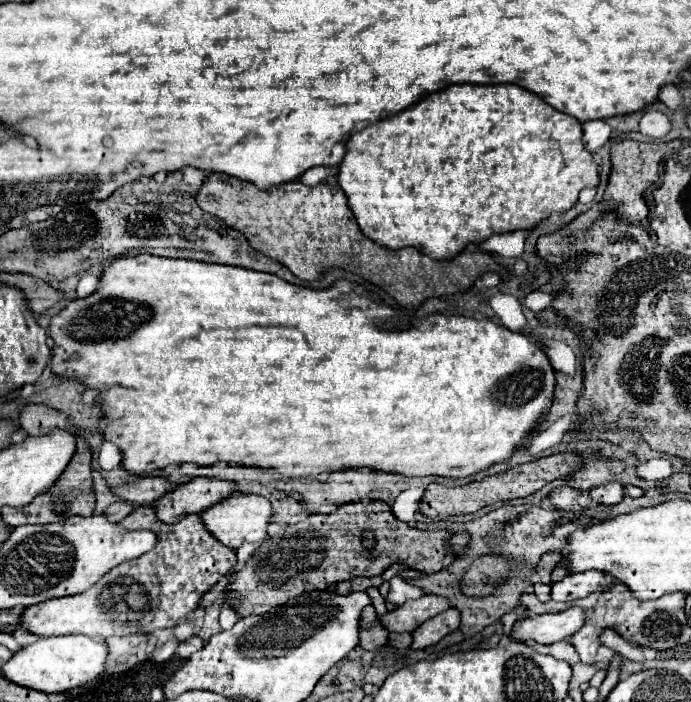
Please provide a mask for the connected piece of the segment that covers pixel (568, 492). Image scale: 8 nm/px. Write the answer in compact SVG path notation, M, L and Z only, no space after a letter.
M560 488L556 492L556 496L552 498L552 502L556 504L558 510L582 510L580 504L578 504L578 496L580 496L580 490L574 490L574 488Z

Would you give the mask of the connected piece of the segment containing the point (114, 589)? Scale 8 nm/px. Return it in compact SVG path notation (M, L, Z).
M138 506L122 522L128 530L152 530L158 534L156 548L142 558L124 562L104 574L92 588L68 598L54 598L24 608L20 624L36 636L86 634L92 638L130 636L172 628L188 618L206 590L222 576L234 570L234 550L220 544L200 522L200 514L190 514L176 524L164 524L152 512L152 506Z

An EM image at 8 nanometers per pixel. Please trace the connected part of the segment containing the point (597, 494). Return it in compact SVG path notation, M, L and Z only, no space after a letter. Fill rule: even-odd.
M608 482L608 484L602 484L598 488L592 488L590 496L596 504L612 506L612 504L616 504L624 498L624 488L622 488L620 482Z

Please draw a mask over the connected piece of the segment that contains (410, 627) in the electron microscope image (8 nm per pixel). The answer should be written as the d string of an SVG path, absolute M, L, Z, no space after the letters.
M424 594L418 600L406 600L396 610L378 616L378 620L388 632L414 632L422 622L438 616L448 608L450 606L446 598L436 594Z

